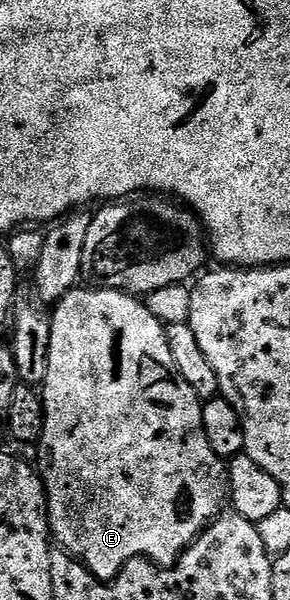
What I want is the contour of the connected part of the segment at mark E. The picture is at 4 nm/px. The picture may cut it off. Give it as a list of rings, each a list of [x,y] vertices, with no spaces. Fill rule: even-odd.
[[[75,288],[69,290],[53,307],[50,319],[50,347],[48,348],[48,376],[40,387],[44,404],[44,432],[36,444],[38,462],[36,469],[46,487],[46,513],[50,515],[50,533],[63,551],[81,562],[99,582],[110,582],[133,558],[147,558],[160,567],[173,566],[178,557],[198,539],[207,526],[223,513],[228,498],[228,466],[212,452],[208,436],[202,427],[202,403],[192,392],[184,376],[176,372],[172,351],[168,349],[166,326],[152,312],[148,312],[145,301],[122,290],[101,288]]]

